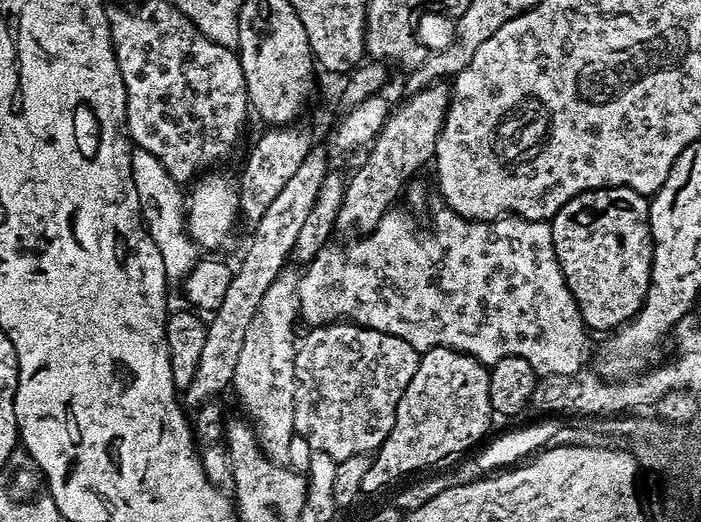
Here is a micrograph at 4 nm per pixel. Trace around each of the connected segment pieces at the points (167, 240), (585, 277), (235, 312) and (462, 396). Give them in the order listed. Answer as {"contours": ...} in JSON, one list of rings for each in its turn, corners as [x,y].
{"contours":[[[[136,148],[132,153],[132,177],[134,186],[140,184],[138,198],[144,226],[150,238],[154,238],[154,246],[158,246],[162,254],[162,262],[166,266],[168,279],[172,282],[183,281],[188,271],[196,265],[198,245],[188,234],[186,196],[182,191],[182,185],[174,178],[170,178],[170,174],[166,174],[166,166],[162,166],[162,162],[154,158],[154,154],[141,148]]],[[[595,188],[570,198],[550,221],[554,254],[589,329],[619,329],[644,304],[652,281],[648,206],[649,201],[633,188]]],[[[301,175],[290,178],[290,182],[286,182],[286,187],[274,198],[274,202],[270,202],[266,214],[254,221],[253,228],[256,229],[244,248],[240,265],[235,265],[230,290],[226,290],[226,298],[222,298],[214,315],[207,321],[206,346],[202,348],[202,358],[198,360],[198,374],[194,374],[194,382],[183,389],[182,400],[189,409],[199,409],[201,405],[219,397],[218,394],[224,387],[227,389],[231,385],[234,366],[238,366],[238,354],[242,354],[242,338],[246,334],[246,326],[250,326],[250,318],[254,318],[254,310],[258,310],[262,294],[270,290],[270,282],[278,278],[283,268],[289,267],[301,227],[309,217],[318,190],[321,189],[322,177],[304,179]]],[[[432,348],[423,353],[410,386],[398,402],[394,426],[362,477],[361,493],[376,492],[407,472],[428,468],[447,456],[459,457],[468,452],[467,448],[475,449],[488,436],[488,427],[494,421],[488,374],[489,369],[466,352]]]]}

